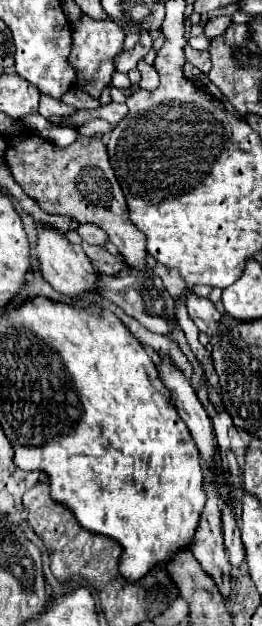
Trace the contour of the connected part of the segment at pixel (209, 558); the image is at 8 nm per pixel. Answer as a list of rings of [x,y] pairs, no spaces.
[[[206,476],[204,492],[208,496],[198,530],[196,530],[196,542],[192,544],[192,554],[208,572],[208,576],[214,578],[220,594],[224,600],[230,598],[230,562],[226,558],[224,550],[224,538],[222,538],[222,514],[220,514],[220,500],[214,488],[214,476]]]

